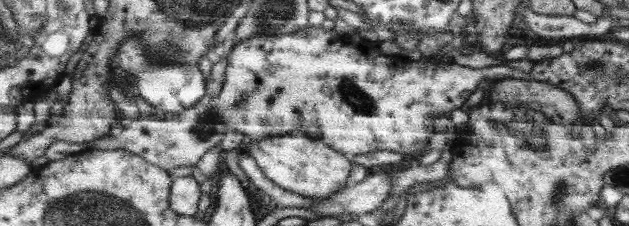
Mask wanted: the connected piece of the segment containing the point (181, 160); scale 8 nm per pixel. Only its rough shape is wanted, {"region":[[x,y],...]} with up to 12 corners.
{"region":[[322,26],[251,36],[222,92],[49,161],[129,150],[193,167],[231,127],[346,158],[414,156],[486,68],[365,52]]}

